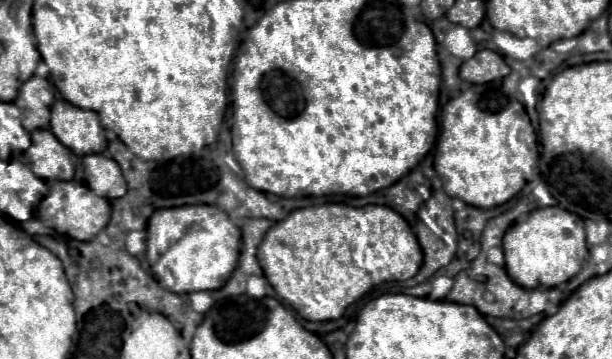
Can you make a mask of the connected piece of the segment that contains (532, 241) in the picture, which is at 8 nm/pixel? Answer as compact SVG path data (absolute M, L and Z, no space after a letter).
M557 206L533 210L527 220L509 228L503 238L503 252L507 274L523 288L559 286L573 278L587 258L583 220Z

